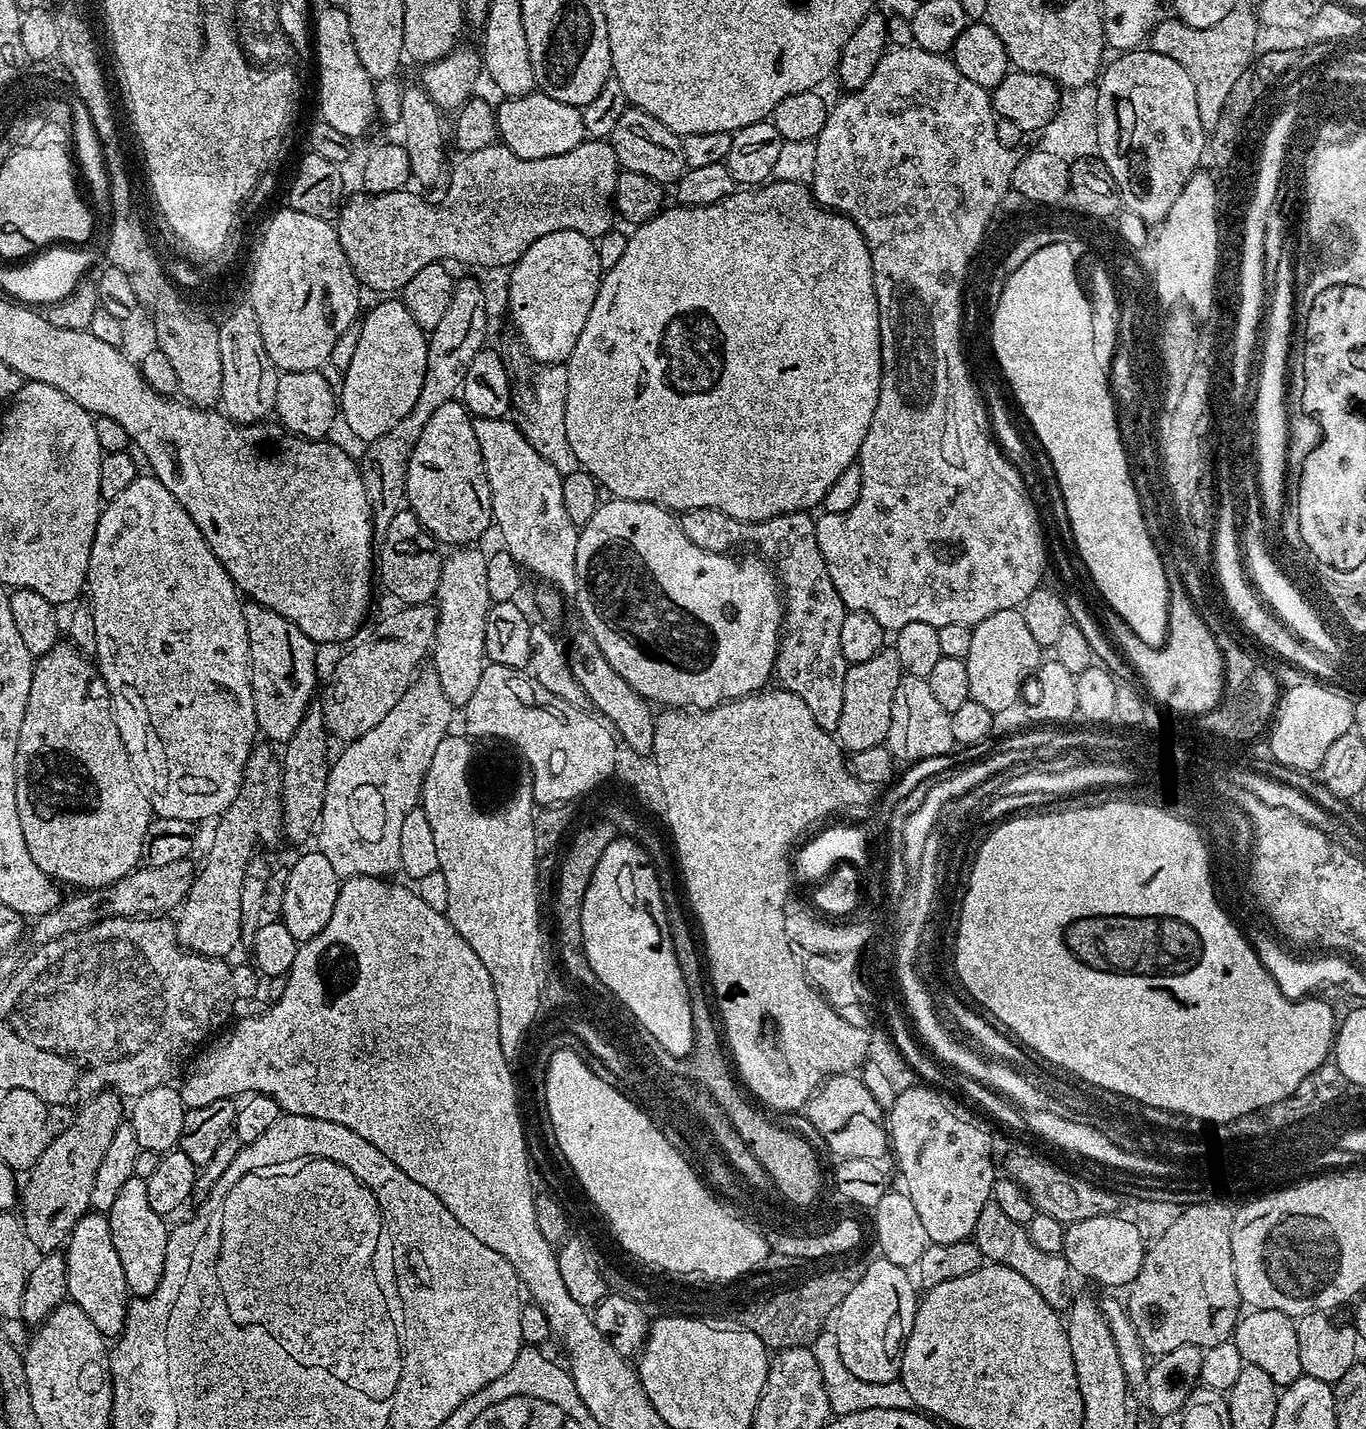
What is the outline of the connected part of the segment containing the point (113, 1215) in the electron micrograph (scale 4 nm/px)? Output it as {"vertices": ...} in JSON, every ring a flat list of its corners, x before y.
{"vertices":[[132,1176,126,1186,118,1193,118,1199,114,1206,106,1213,110,1222,110,1234,114,1238,114,1250,118,1250,118,1258,122,1258,122,1270,126,1274,126,1286,129,1293,136,1298,147,1298,158,1290,160,1284,165,1283,164,1263,170,1260,170,1232,165,1217,158,1215,150,1206,150,1194,148,1193,148,1181]]}

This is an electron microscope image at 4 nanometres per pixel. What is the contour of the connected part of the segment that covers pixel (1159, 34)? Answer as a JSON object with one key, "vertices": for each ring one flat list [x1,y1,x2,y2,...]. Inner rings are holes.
{"vertices":[[1237,6,1230,10,1230,14,1226,14,1226,18,1222,18,1222,22,1218,22,1213,28,1195,28,1189,24,1184,24,1178,18,1172,20,1161,19,1156,28,1153,29,1150,37,1150,47,1152,51,1158,54,1166,54,1166,58,1178,58,1178,66,1182,66,1189,74,1194,74,1196,70,1224,70,1224,80,1228,80,1228,84,1239,85,1245,79,1248,67,1252,64,1252,59,1256,56,1256,35,1262,32,1261,25,1258,23,1258,16,1255,11,1252,12,1243,6],[1202,34,1220,34,1220,38,1202,38],[1208,48,1224,48,1224,52,1216,52,1216,54,1224,54,1224,62,1220,60,1212,60,1206,58,1212,52,1208,52]]}

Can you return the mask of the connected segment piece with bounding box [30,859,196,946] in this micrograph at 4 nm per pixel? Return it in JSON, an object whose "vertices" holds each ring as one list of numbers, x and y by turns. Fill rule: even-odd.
{"vertices":[[191,859,179,860,178,862,170,862,166,866,140,866,136,871,131,872,129,876,124,876,118,882,107,884,104,888,93,888,91,890,81,891,79,894,72,894,69,898,61,899,59,906,54,910,50,910,46,914,35,917,33,926,30,928,30,936,32,932,33,945,39,946,62,938,66,934,74,934,78,930,86,930,90,926,94,926,98,922,108,919,109,916,126,916,129,918,160,918,165,914,172,914,183,905,185,898,192,889,195,880,196,866,192,864]]}

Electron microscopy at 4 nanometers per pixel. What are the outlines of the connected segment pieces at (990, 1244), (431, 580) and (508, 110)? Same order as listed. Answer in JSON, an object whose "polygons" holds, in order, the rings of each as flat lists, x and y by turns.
{"polygons":[[[989,1202,982,1208,982,1214,978,1214,976,1231,974,1233,974,1243,978,1250,984,1255,985,1261,993,1264,1001,1264,1010,1270,1018,1270,1051,1308,1057,1310,1067,1310,1071,1308,1077,1296,1081,1295,1082,1277,1070,1262,1066,1262,1063,1254,1046,1254,1046,1250,1038,1250,1034,1242,1030,1240,1030,1234,1027,1227,1012,1219,1006,1218,1002,1210,998,1210,995,1202]],[[401,510,383,531,384,541,378,544,378,580,388,587,392,596,397,596,401,605,426,604,436,600,440,575,445,557,440,556,441,545,418,522,410,510]],[[537,90,528,96,513,96,505,99,503,103,504,105,496,108,496,130,499,139,510,150,514,150,514,154,518,154,518,158,527,160,530,158,554,158,558,154,566,154,570,150,574,150,586,138,583,111,566,102,558,102,558,98,550,98,545,92]]]}

